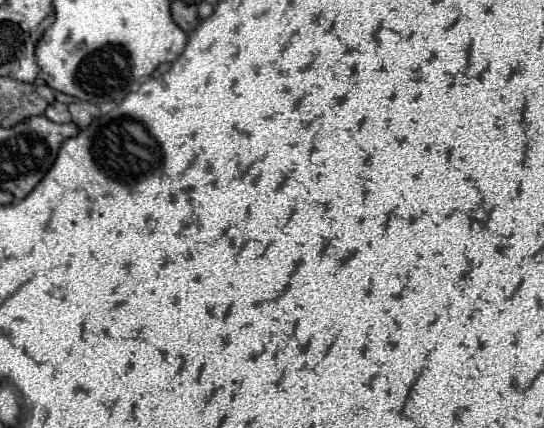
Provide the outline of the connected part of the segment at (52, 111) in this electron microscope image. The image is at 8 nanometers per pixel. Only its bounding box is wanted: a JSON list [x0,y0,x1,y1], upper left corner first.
[44,102,70,122]

